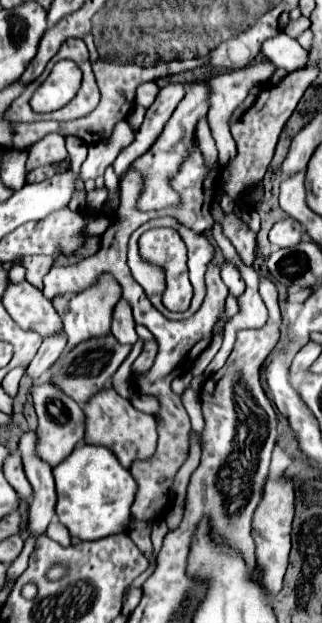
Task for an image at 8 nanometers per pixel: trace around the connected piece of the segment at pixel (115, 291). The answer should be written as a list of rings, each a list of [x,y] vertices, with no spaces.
[[[104,275],[98,279],[96,285],[92,285],[90,289],[78,293],[78,295],[62,295],[58,299],[54,299],[54,305],[58,309],[58,313],[62,315],[64,321],[64,331],[68,337],[68,345],[64,349],[64,353],[68,353],[70,349],[74,349],[74,345],[80,345],[82,341],[90,341],[94,337],[106,337],[110,335],[110,323],[112,323],[112,315],[114,315],[114,305],[120,299],[120,285]]]

